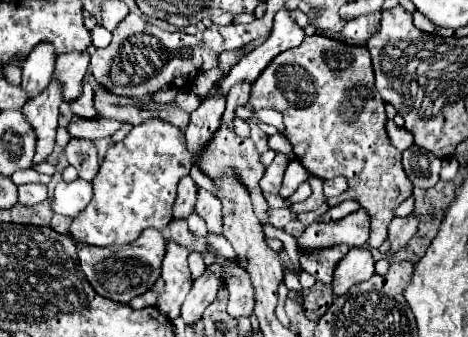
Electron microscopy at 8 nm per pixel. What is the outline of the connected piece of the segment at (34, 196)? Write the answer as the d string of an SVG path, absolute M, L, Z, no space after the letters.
M24 184L24 186L18 186L18 204L20 206L36 206L40 202L44 202L48 196L46 196L46 186L44 184Z

